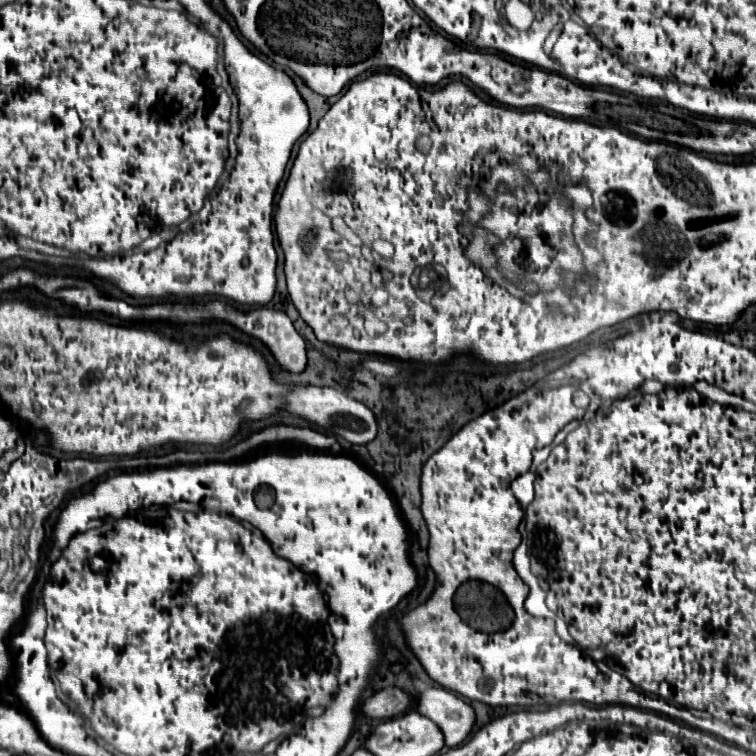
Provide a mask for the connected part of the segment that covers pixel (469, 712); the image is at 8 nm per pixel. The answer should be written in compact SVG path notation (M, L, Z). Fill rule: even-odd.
M446 688L424 690L416 700L416 712L440 724L446 748L462 744L470 736L476 722L474 708Z

